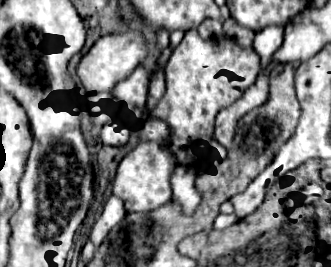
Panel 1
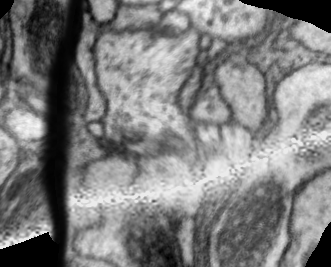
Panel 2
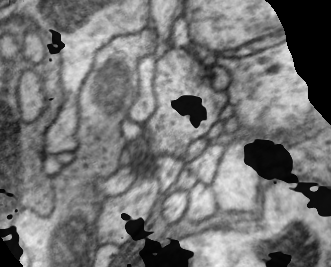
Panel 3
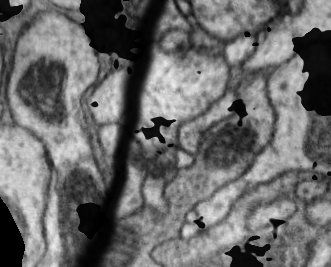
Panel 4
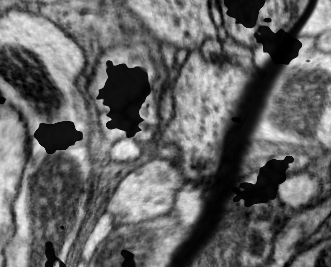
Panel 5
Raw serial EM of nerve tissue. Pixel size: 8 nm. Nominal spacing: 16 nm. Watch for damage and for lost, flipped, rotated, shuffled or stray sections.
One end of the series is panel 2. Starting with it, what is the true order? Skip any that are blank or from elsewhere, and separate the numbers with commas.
2, 5, 1, 4, 3

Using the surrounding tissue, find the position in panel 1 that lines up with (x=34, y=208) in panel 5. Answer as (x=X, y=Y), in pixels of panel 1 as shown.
(x=40, y=186)

